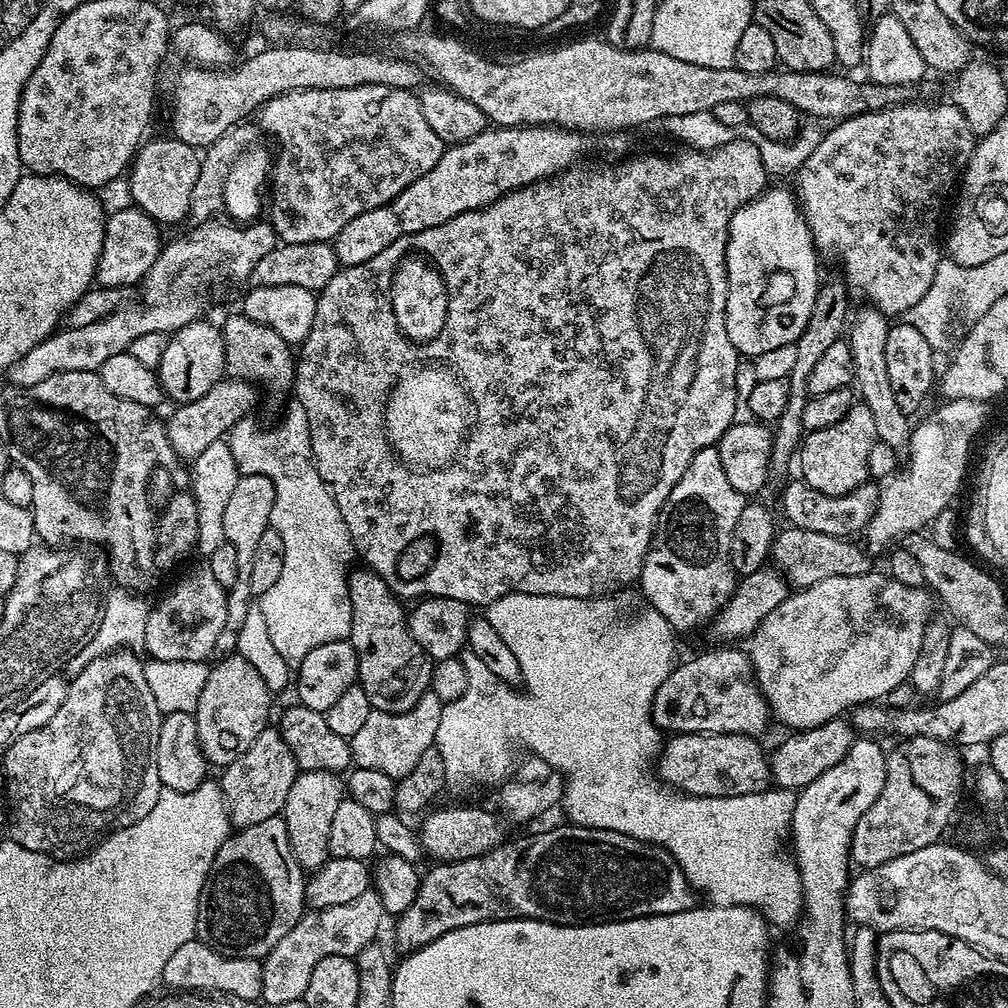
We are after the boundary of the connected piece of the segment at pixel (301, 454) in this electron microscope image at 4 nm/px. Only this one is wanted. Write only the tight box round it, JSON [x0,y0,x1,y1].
[226,402,354,666]

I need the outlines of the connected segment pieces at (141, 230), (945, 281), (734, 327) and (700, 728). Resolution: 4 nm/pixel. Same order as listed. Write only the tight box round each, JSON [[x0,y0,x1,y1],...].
[[95,206,162,288],[906,258,992,350],[725,188,818,358],[652,647,770,737]]

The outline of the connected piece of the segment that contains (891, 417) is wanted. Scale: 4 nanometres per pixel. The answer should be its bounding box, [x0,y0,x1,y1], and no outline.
[846,307,912,454]

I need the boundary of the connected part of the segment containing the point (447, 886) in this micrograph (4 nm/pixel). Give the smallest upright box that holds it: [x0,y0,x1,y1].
[395,822,698,950]

